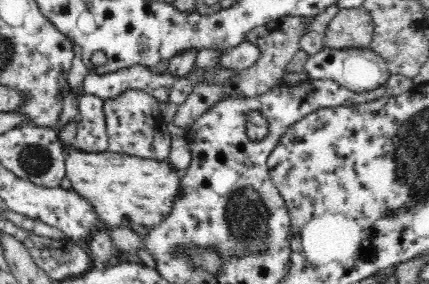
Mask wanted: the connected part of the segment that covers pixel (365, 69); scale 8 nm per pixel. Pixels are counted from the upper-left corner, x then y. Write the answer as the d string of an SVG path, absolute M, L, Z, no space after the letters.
M324 48L317 54L310 55L306 60L305 72L309 79L332 80L354 92L375 90L385 85L389 79L389 71L385 61L376 55L370 48L357 50L329 50Z

